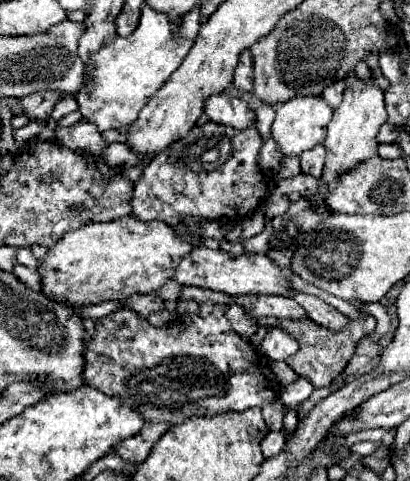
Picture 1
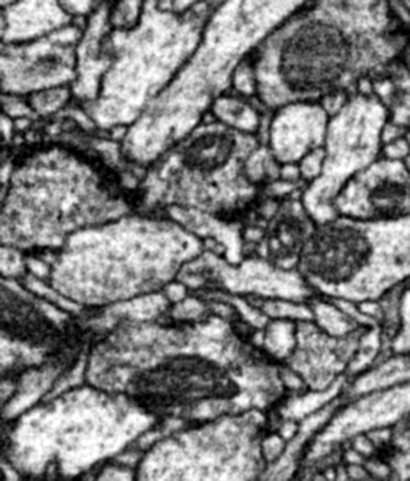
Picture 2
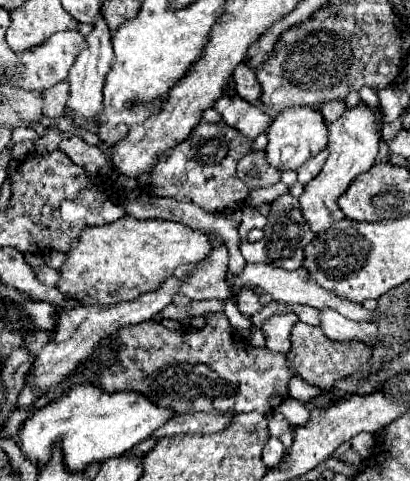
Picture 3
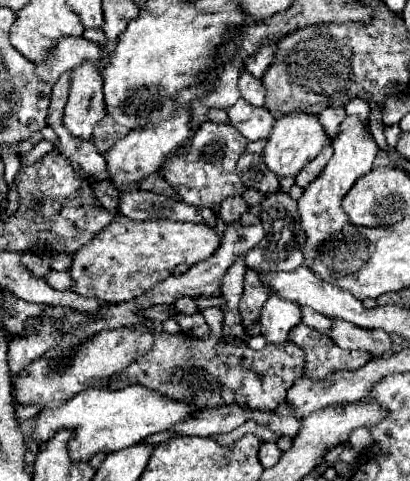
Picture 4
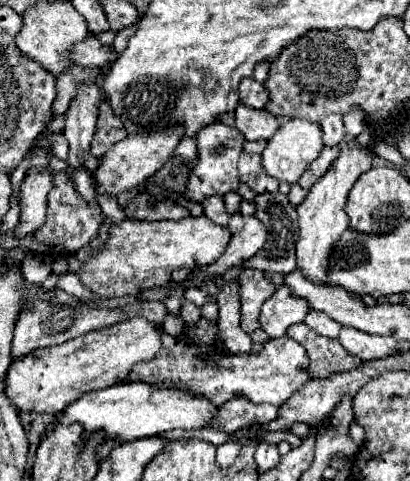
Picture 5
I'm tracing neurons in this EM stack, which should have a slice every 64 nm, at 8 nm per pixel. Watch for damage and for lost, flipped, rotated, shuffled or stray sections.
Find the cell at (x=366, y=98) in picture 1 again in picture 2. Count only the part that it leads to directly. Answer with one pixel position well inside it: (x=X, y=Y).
(x=353, y=143)

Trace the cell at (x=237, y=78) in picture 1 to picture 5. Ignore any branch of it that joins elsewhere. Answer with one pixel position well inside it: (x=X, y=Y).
(x=253, y=94)

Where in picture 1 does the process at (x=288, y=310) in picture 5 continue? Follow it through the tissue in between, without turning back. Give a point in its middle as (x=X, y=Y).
(x=277, y=346)

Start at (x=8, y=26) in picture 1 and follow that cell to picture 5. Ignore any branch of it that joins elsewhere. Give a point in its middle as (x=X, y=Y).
(x=50, y=27)

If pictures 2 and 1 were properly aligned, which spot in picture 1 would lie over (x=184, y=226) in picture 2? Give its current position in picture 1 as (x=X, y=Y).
(x=184, y=226)

